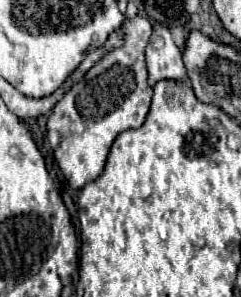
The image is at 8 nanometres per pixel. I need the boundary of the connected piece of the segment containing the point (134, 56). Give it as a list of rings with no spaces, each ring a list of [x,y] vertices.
[[[134,16],[126,18],[120,30],[124,44],[106,52],[102,60],[62,96],[48,118],[48,140],[54,158],[68,184],[76,190],[100,176],[114,138],[124,130],[140,128],[150,110],[152,88],[148,86],[144,48],[152,24],[144,16]]]

